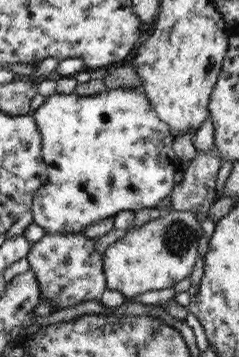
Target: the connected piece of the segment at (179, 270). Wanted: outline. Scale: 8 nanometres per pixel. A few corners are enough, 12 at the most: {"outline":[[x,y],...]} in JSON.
{"outline":[[193,212],[120,234],[103,253],[106,288],[127,300],[191,276]]}

